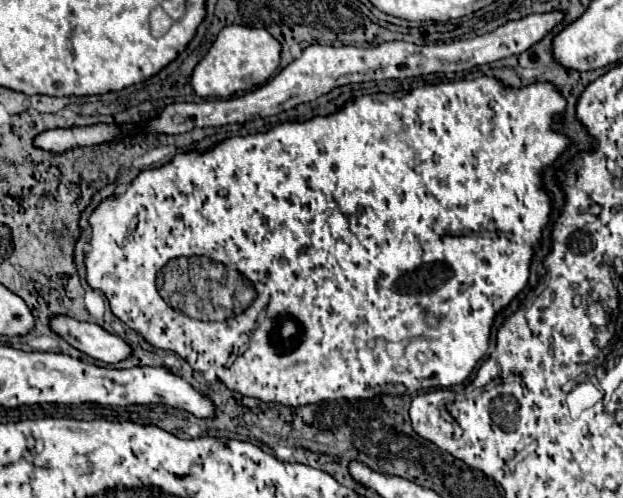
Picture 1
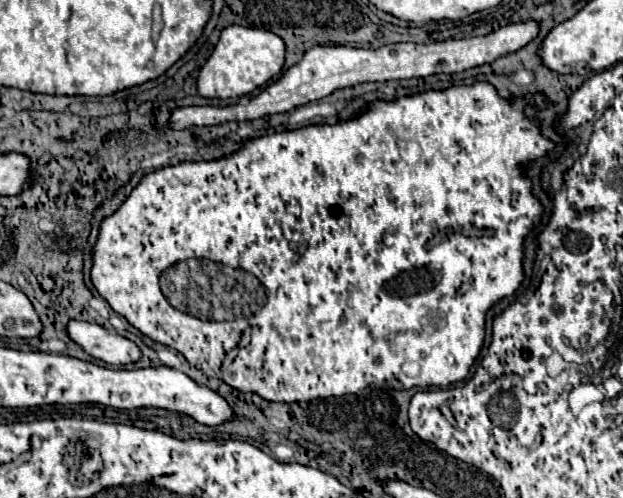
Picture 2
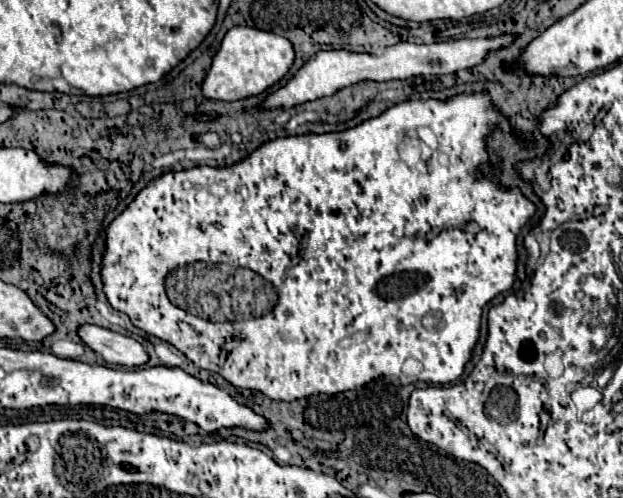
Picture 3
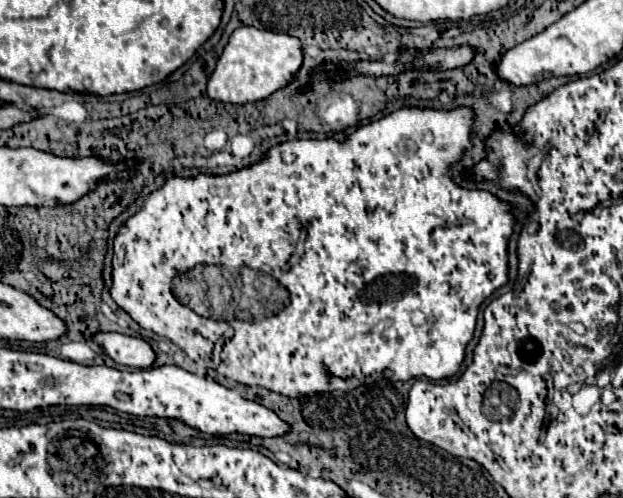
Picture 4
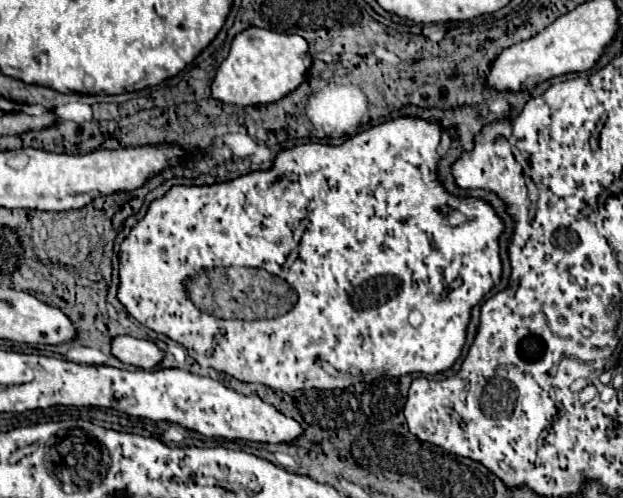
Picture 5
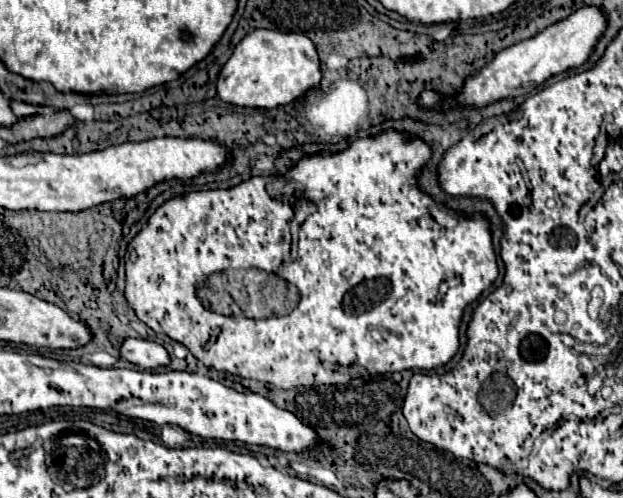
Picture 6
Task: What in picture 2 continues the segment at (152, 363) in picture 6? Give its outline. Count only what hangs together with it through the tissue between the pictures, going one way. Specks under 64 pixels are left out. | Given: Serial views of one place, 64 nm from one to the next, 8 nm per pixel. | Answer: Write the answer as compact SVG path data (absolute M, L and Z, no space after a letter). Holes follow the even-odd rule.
M70 320L66 324L66 334L90 356L106 364L130 364L140 358L140 350L134 342L124 336L108 334L100 324Z

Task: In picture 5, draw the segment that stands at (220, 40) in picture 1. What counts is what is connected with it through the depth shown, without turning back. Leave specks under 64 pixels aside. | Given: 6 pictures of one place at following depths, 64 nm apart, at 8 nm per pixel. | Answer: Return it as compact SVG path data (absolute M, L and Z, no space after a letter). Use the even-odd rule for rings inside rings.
M246 28L232 40L228 56L216 70L210 86L212 98L236 106L276 102L306 80L310 62L308 42L302 36L280 34L264 28Z

